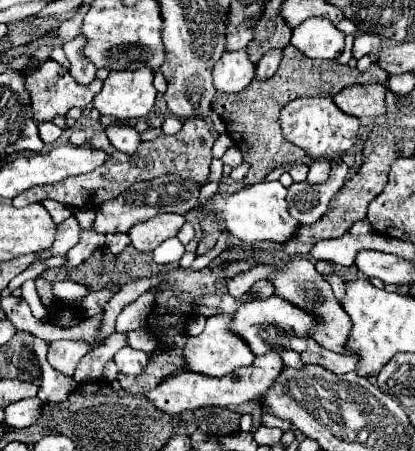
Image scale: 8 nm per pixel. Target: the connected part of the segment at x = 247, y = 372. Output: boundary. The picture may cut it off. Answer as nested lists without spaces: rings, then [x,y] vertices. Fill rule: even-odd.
[[[277,352],[263,354],[253,360],[251,366],[237,368],[225,378],[205,378],[203,374],[189,374],[189,372],[177,372],[173,378],[163,380],[159,386],[155,386],[151,392],[145,394],[145,398],[167,414],[179,414],[185,410],[197,410],[197,408],[209,408],[209,406],[237,406],[247,400],[257,400],[269,386],[273,384],[273,378],[281,374],[283,362]]]

